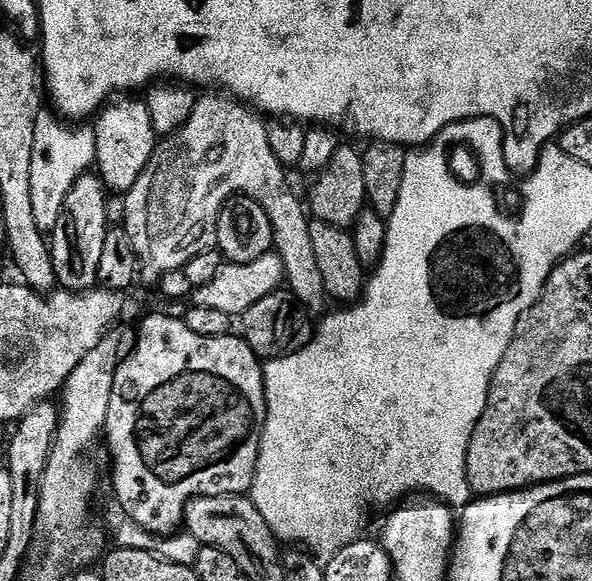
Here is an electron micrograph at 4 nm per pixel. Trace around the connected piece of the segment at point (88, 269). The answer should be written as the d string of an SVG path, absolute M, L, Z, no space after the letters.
M89 173L74 181L74 189L62 201L62 217L50 232L50 246L57 284L66 291L90 291L99 284L98 264L110 226L108 220L109 192L99 174Z

